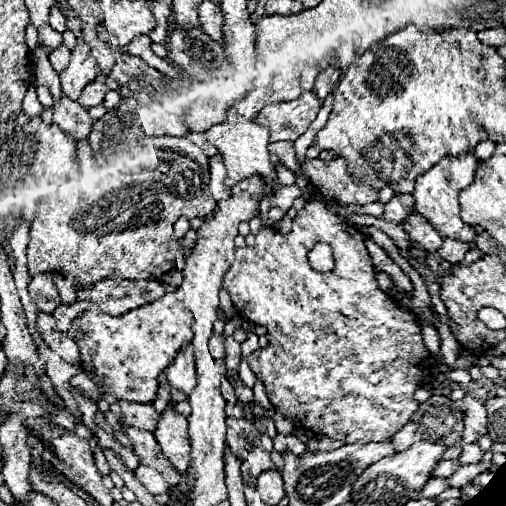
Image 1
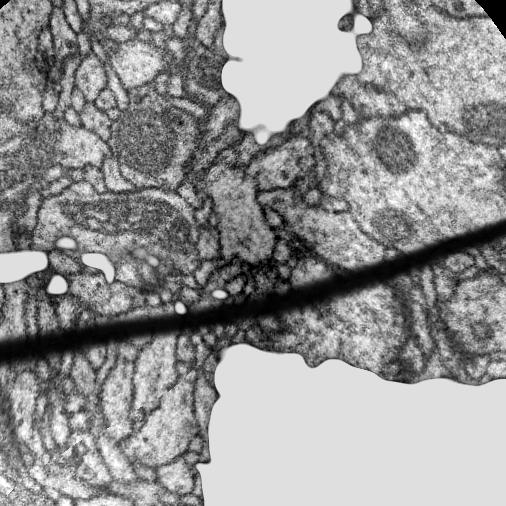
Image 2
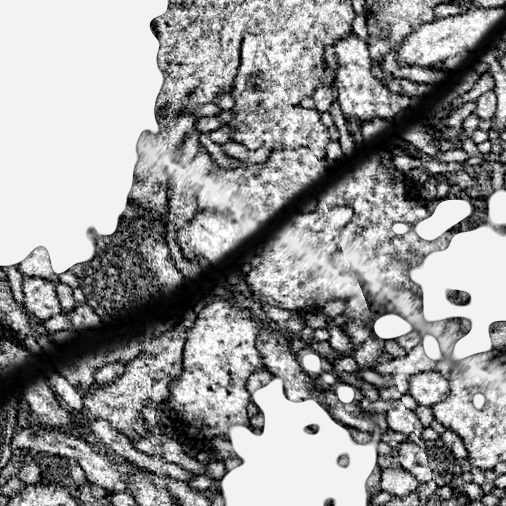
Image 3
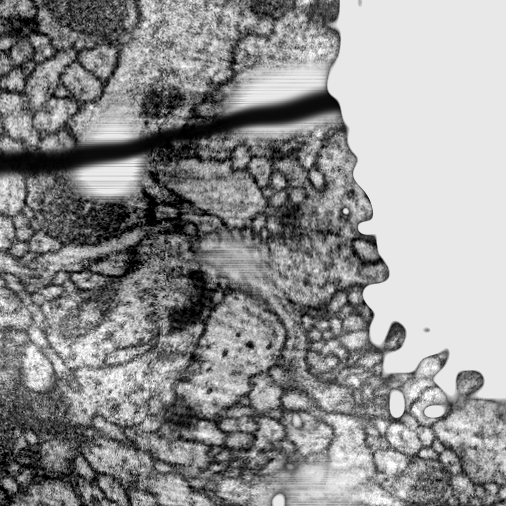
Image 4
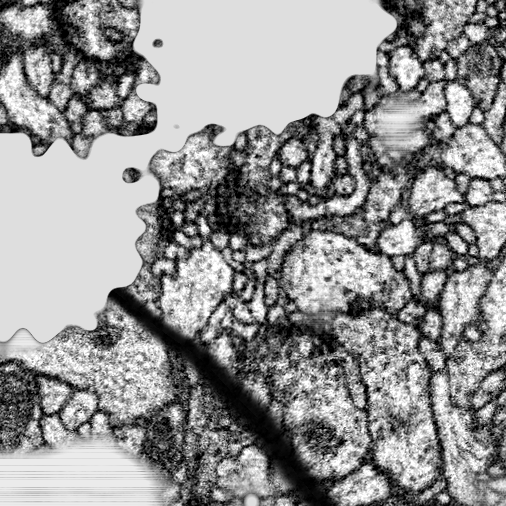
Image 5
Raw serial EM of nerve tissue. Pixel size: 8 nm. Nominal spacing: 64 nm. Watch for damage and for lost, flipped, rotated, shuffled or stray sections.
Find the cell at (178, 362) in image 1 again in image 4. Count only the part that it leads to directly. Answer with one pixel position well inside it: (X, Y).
(266, 394)

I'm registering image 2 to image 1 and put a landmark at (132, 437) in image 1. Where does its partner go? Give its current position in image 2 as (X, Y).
(77, 385)

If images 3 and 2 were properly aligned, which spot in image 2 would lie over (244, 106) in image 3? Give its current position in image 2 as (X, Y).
(366, 150)

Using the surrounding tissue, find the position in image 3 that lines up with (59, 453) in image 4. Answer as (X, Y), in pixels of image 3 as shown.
(57, 468)

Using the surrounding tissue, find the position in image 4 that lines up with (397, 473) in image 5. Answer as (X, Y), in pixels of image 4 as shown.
(40, 391)

